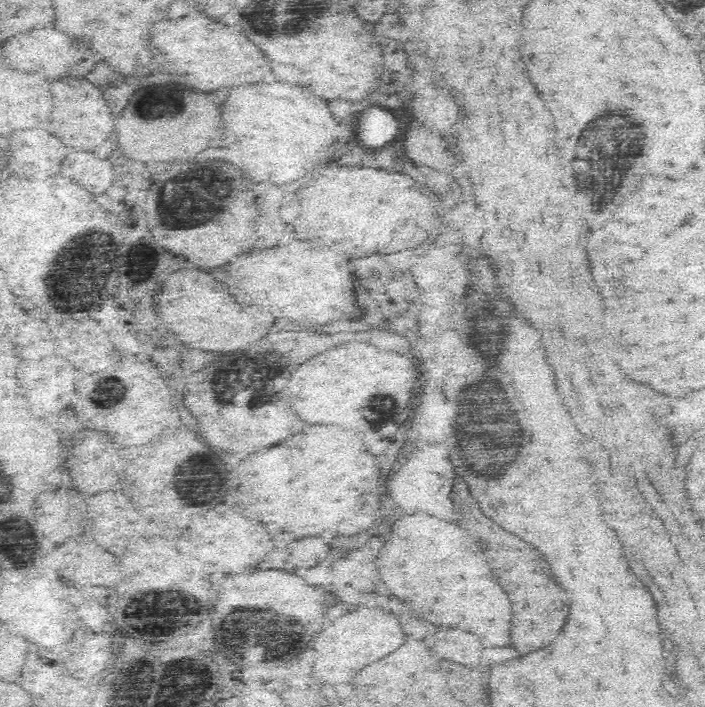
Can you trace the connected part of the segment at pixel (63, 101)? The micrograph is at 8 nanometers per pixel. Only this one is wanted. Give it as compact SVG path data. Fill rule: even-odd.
M64 78L52 84L52 108L46 124L46 132L60 144L66 144L74 152L94 152L108 142L114 132L112 112L106 106L104 96L88 78Z

